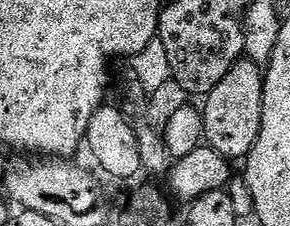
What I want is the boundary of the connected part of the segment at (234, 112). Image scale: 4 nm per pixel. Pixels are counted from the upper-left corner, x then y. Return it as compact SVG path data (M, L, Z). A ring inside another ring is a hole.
M246 58L238 62L213 86L213 90L201 104L203 113L203 138L206 147L211 148L224 161L246 161L247 155L257 146L261 134L263 117L263 77L264 69Z

